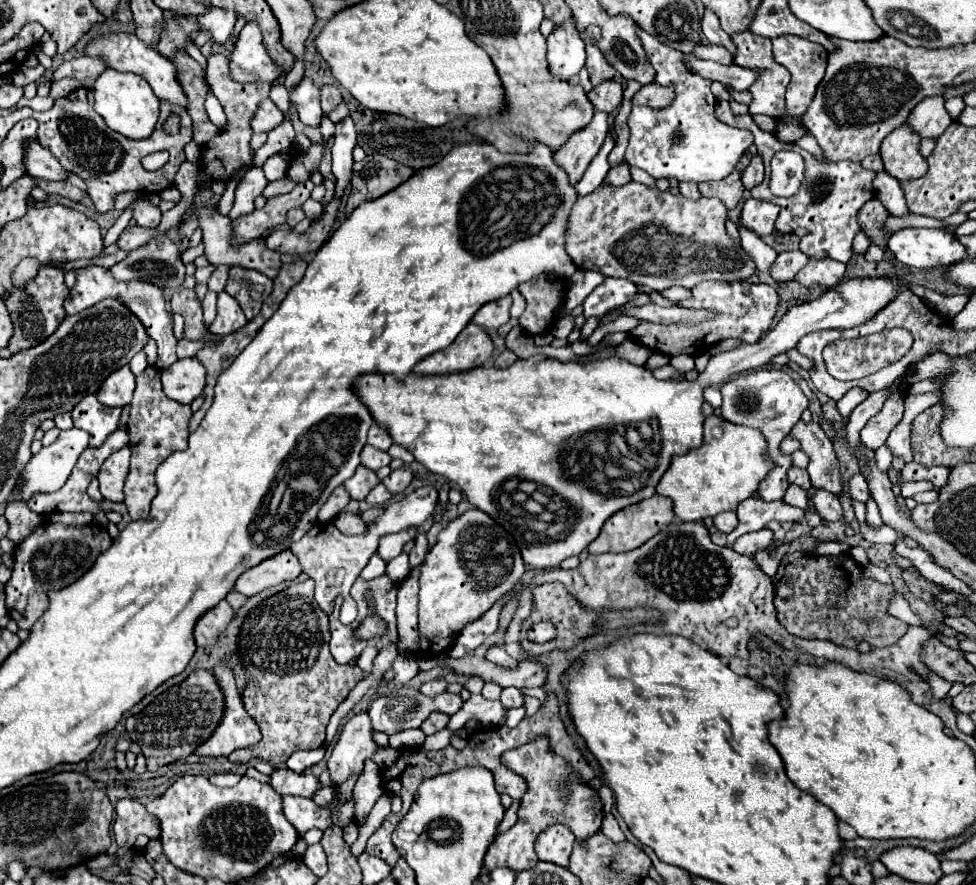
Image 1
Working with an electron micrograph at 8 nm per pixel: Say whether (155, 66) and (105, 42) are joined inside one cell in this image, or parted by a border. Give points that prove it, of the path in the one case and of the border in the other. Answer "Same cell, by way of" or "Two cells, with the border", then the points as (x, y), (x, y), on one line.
Same cell, by way of (119, 66)

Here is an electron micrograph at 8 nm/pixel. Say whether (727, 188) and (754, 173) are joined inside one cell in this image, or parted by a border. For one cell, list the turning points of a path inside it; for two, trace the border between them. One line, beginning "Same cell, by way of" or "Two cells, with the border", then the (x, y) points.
Two cells, with the border (745, 189), (744, 184), (741, 180), (742, 171), (744, 171), (744, 169), (750, 164), (750, 161), (753, 157)

